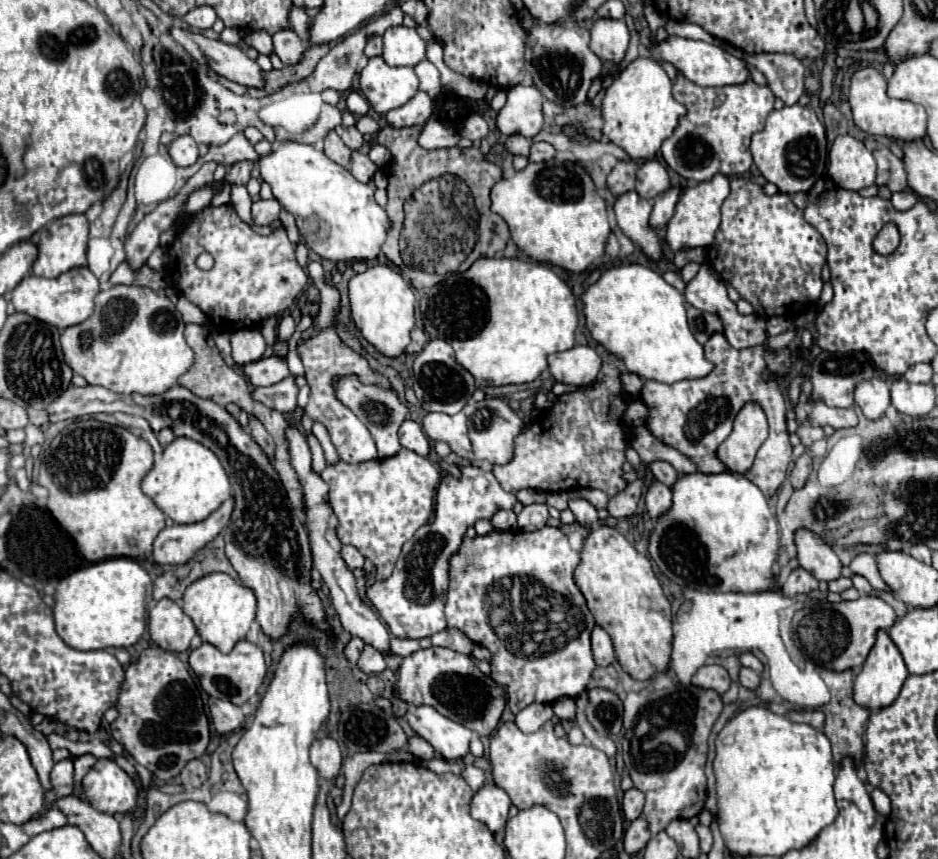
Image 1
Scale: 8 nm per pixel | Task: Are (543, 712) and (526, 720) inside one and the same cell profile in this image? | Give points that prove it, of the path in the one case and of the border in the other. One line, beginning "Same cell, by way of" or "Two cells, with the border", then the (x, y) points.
Same cell, by way of (535, 720)

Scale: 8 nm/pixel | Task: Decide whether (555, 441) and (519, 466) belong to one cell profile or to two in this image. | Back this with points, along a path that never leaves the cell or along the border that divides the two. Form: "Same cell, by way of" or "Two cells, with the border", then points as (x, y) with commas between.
Same cell, by way of (538, 454)

